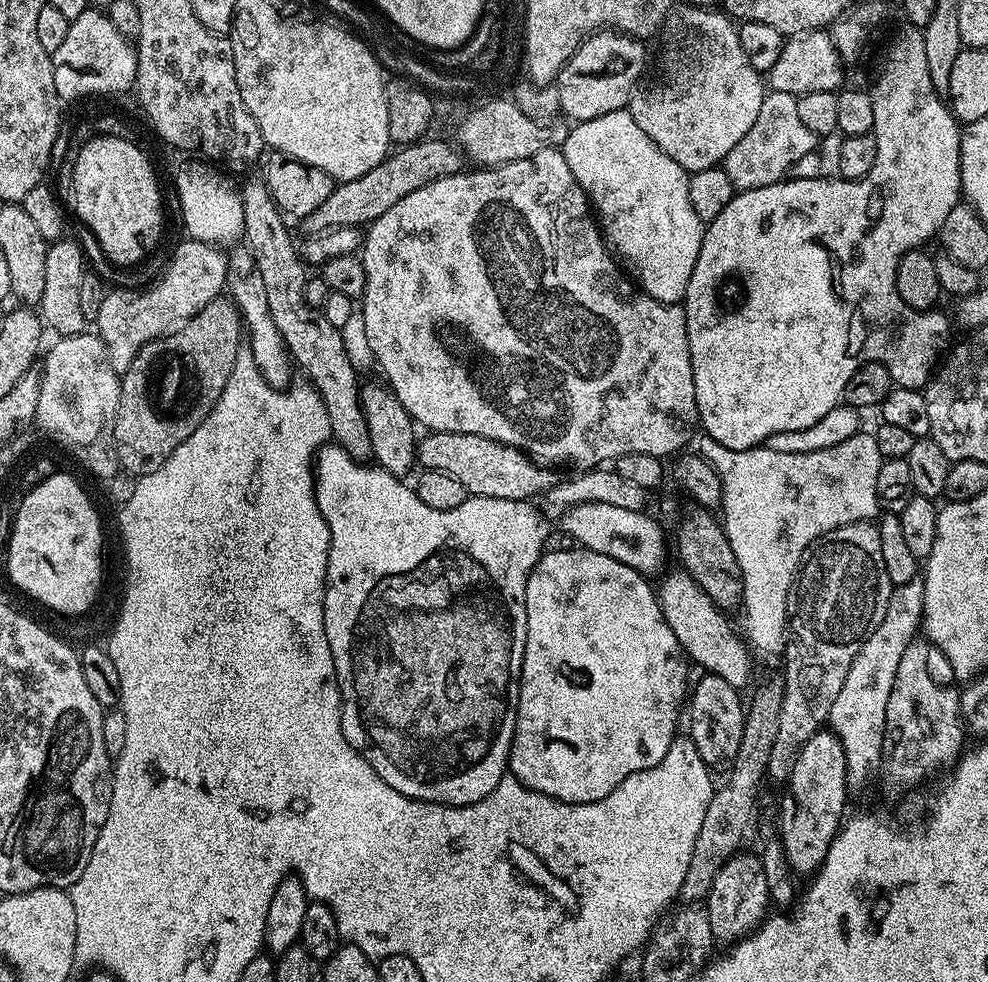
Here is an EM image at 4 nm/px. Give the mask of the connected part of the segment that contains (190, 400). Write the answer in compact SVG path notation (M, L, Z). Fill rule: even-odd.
M228 298L211 300L174 334L142 346L138 358L120 376L114 446L121 469L139 478L161 468L222 398L241 354L242 317Z

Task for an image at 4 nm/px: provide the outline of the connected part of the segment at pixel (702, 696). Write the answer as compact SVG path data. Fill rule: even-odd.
M711 674L701 676L701 680L697 684L695 681L690 692L691 700L686 708L687 731L698 746L698 754L702 754L709 766L716 766L723 760L731 762L736 759L736 751L744 733L746 704L740 701L741 693L725 679Z

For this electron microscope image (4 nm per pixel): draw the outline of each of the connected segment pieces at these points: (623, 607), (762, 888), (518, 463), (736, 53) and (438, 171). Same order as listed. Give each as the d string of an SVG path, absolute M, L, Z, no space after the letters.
M580 546L580 548L560 548L557 552L552 552L552 550L545 551L544 555L540 557L540 560L534 566L534 570L528 575L528 581L526 582L526 646L524 647L522 670L520 671L520 693L518 694L518 706L516 707L516 725L514 726L512 749L508 755L508 766L511 775L518 777L531 792L546 794L550 798L562 801L564 804L593 804L602 798L606 798L610 794L610 790L618 787L630 774L658 766L658 762L662 762L662 758L666 758L666 750L670 750L673 740L678 735L676 723L679 720L681 723L682 709L686 704L686 693L690 688L690 680L688 684L688 666L690 667L690 660L685 655L683 647L678 642L678 638L674 636L674 632L670 630L670 626L667 625L663 618L662 610L659 606L657 589L653 585L650 586L648 584L651 584L649 577L645 576L643 572L638 572L636 569L626 566L606 554L592 552L587 546Z
M741 850L730 857L722 870L714 874L714 882L706 897L706 907L713 941L720 943L721 940L724 946L731 946L755 932L770 912L766 875L759 855L751 856L747 850Z
M428 432L419 437L416 446L416 462L421 469L438 470L458 478L466 486L469 496L482 498L506 498L507 500L528 500L539 494L547 494L557 483L551 467L537 464L532 457L514 446L482 438L478 434L457 432Z
M715 7L673 8L662 27L664 49L660 52L660 73L656 80L633 91L626 109L634 122L638 122L638 127L649 136L650 142L654 142L662 154L670 154L670 158L674 158L674 162L678 162L678 166L682 166L689 174L715 168L724 161L726 154L738 146L746 130L754 126L766 95L765 77L754 70L754 66L750 66L750 58L746 58L742 50L739 27L732 16L716 11Z
M425 138L415 144L405 144L399 150L384 157L384 161L374 170L366 170L362 178L339 181L333 187L330 198L314 210L314 214L303 217L305 233L326 232L330 228L360 228L372 224L394 202L402 202L406 194L414 194L414 190L422 190L422 186L430 186L430 182L438 182L438 178L453 176L465 171L466 156L455 143L448 140L432 140Z

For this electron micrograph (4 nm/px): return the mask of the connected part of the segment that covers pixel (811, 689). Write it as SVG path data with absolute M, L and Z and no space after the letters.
M860 520L855 524L842 525L819 537L805 552L795 572L788 602L787 644L782 653L784 697L782 710L778 714L778 734L770 746L769 781L787 781L802 746L806 746L806 742L810 742L810 738L814 738L814 734L829 723L828 715L838 694L842 694L842 682L846 682L850 666L856 663L856 657L861 655L874 630L878 630L878 622L886 618L886 606L893 587L890 574L886 574L886 566L882 562L880 529L875 523Z

